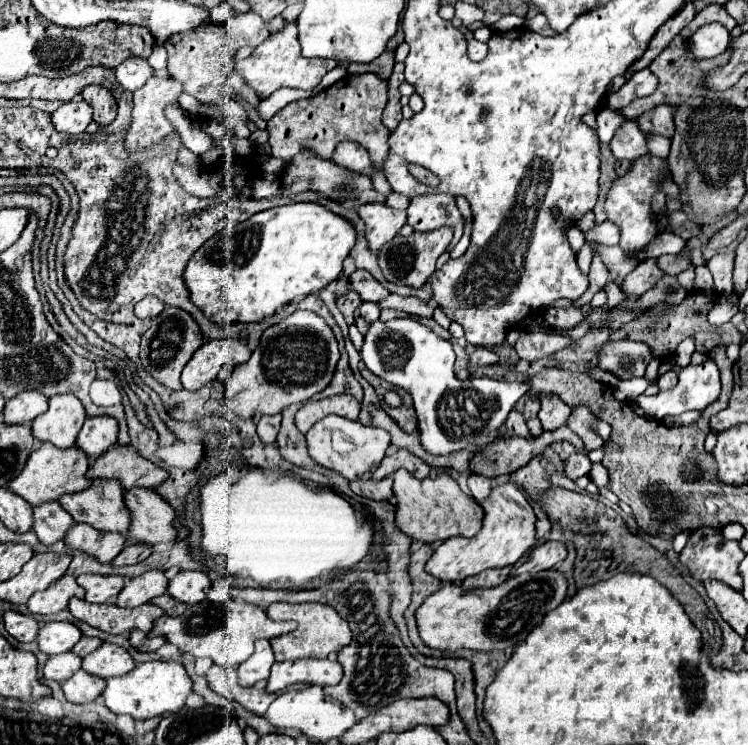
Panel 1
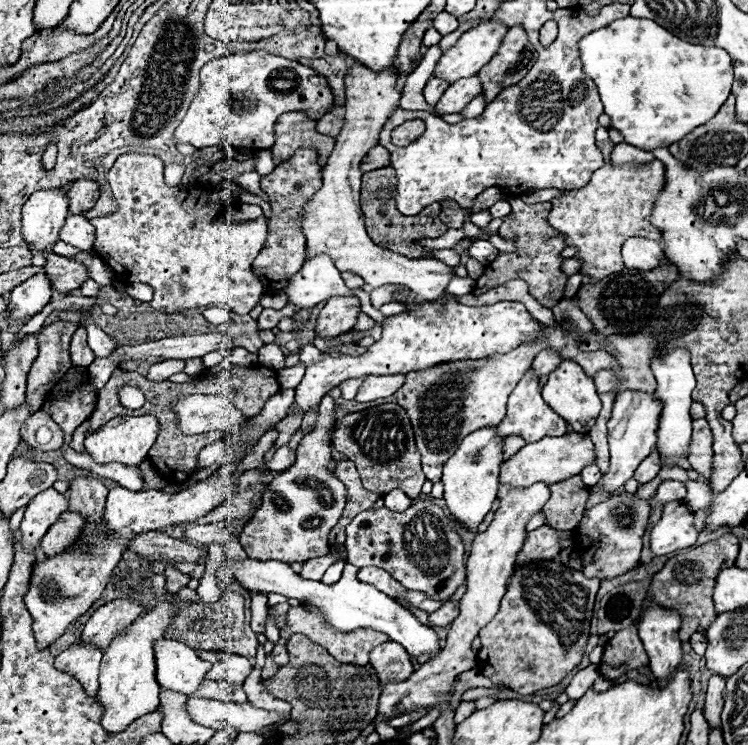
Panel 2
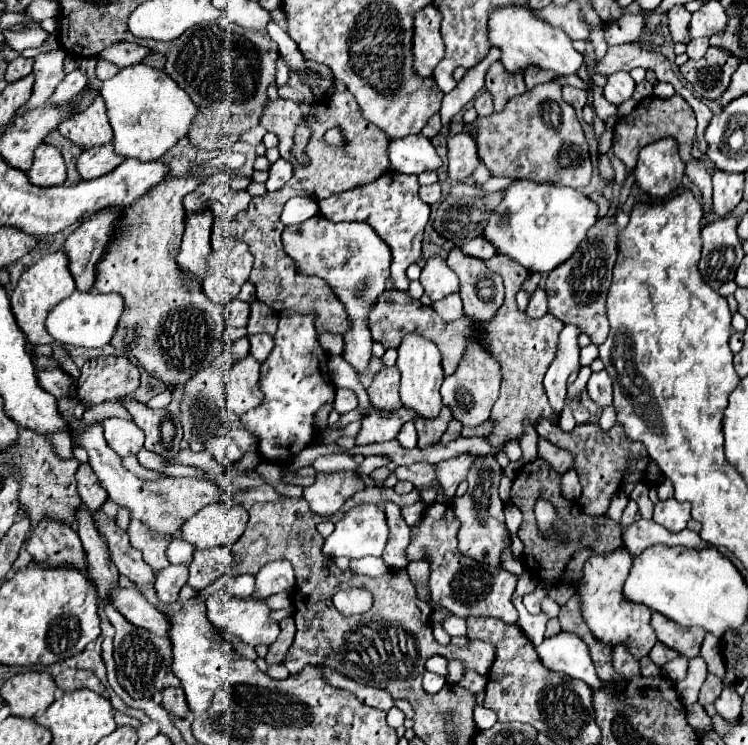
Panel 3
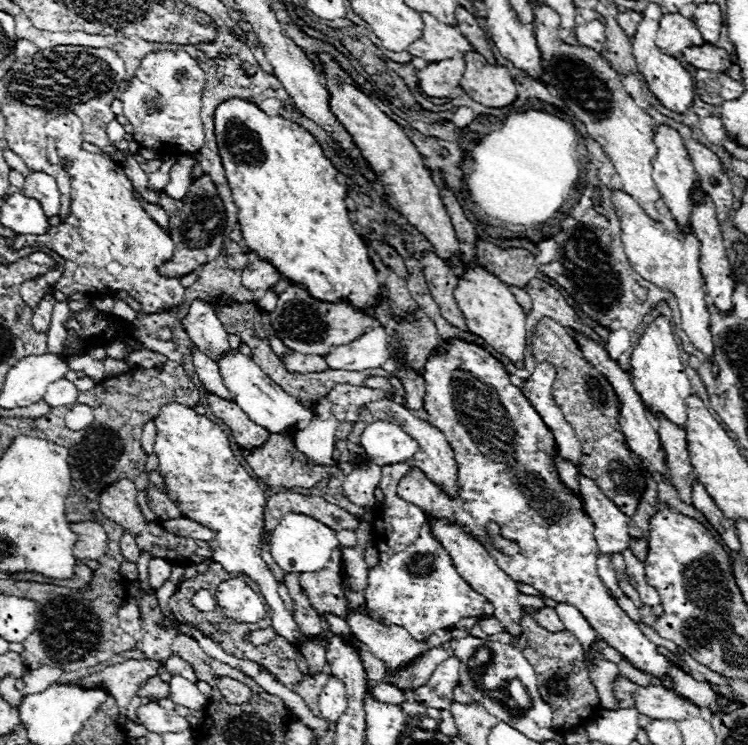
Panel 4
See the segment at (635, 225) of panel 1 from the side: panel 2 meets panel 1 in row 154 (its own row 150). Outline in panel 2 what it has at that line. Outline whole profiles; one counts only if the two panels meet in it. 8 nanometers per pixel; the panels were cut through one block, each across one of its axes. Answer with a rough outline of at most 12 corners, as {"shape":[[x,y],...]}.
{"shape":[[648,18],[580,40],[610,126],[668,148],[730,96],[732,60]]}

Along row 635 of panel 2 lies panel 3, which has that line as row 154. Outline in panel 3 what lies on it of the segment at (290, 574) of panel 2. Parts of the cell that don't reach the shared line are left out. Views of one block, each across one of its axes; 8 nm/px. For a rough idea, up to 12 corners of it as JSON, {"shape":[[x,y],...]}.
{"shape":[[420,134],[390,140],[390,168],[402,174],[436,170],[434,144]]}

